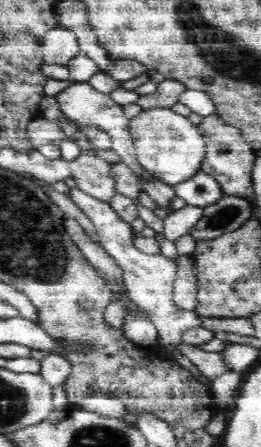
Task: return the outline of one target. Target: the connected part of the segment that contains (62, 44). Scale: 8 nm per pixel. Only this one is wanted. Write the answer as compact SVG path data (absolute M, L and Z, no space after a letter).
M62 26L49 30L41 39L43 62L67 66L81 48L77 36Z

